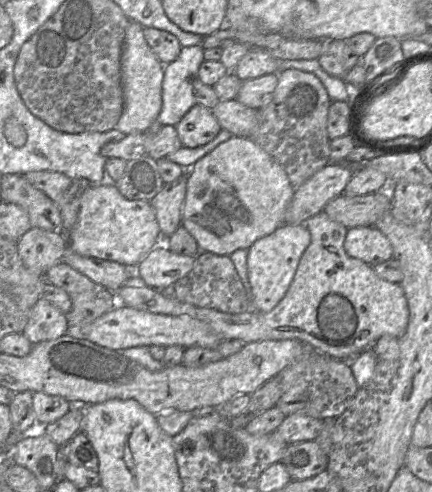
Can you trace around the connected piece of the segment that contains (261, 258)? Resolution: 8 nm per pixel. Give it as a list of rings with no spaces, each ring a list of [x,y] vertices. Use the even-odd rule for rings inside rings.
[[[282,224],[273,233],[252,244],[248,249],[247,266],[251,285],[251,307],[254,310],[269,312],[284,297],[310,241],[310,232],[303,224]]]

